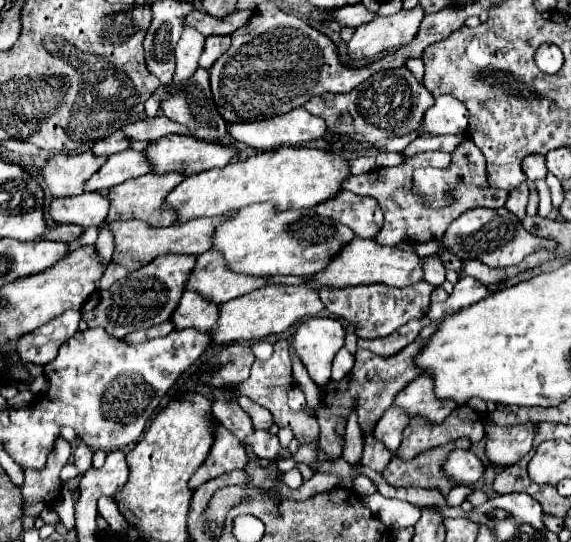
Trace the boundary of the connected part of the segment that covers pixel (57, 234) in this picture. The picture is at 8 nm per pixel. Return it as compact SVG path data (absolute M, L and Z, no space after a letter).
M64 224L64 226L54 226L54 228L50 228L42 238L44 238L44 240L54 240L54 242L66 242L66 244L70 244L70 242L74 242L82 232L84 232L84 228L80 228L80 226Z

